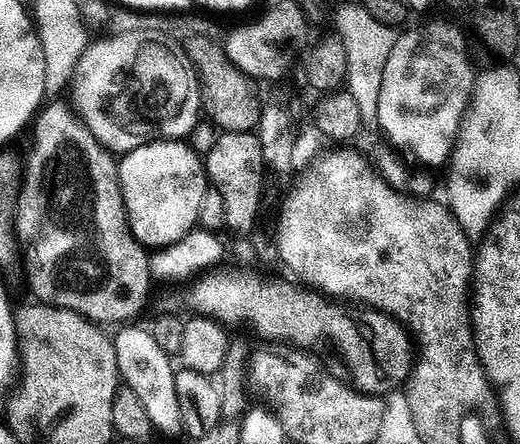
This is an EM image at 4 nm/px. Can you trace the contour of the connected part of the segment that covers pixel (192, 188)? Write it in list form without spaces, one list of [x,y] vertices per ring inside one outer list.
[[[183,140],[146,142],[118,159],[119,183],[129,228],[148,248],[168,246],[196,229],[201,196],[209,185],[204,159]]]

